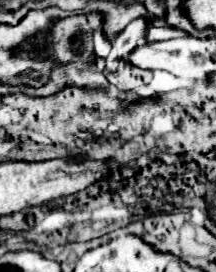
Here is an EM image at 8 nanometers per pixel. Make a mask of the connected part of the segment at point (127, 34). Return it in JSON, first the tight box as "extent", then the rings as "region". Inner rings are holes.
{"extent":[107,20,145,66],"region":[[[135,20],[131,22],[113,42],[113,50],[107,58],[107,66],[117,66],[117,60],[121,60],[125,54],[129,54],[139,42],[143,42],[143,34],[145,34],[145,22],[143,20]]]}

